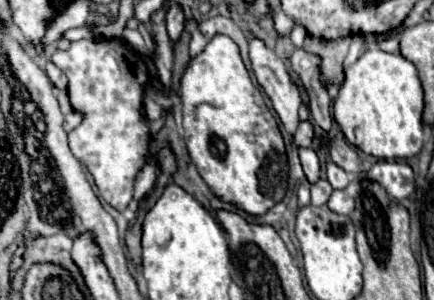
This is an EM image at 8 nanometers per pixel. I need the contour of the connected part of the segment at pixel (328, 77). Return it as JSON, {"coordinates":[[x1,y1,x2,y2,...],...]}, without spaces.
{"coordinates":[[306,37,304,41,304,51,314,53,320,57,320,77,324,81,324,87,336,85,342,87,344,81,344,57,350,47,350,37,336,39,336,41,322,41,314,37]]}

